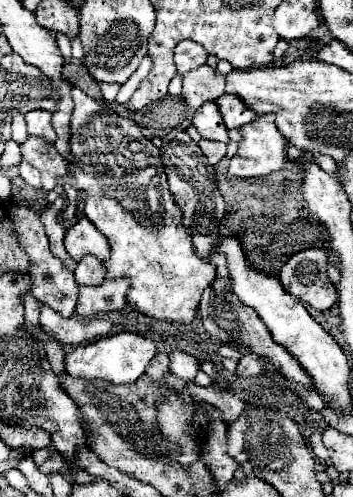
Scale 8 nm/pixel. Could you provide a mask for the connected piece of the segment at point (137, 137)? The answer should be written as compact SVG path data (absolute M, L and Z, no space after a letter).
M72 87L72 99L74 111L70 121L70 151L74 161L68 163L66 177L60 177L56 181L54 191L48 193L48 201L54 203L56 199L62 199L64 203L78 203L76 193L80 191L76 189L82 189L82 213L100 233L106 233L106 239L112 247L112 255L106 261L108 277L128 277L132 283L128 303L134 305L140 313L158 319L190 323L198 311L202 291L214 281L214 265L194 253L190 235L180 225L182 213L178 211L178 205L174 203L172 193L168 191L158 147L148 137L144 137L142 129L136 127L130 117L106 109L100 101L88 97L78 87Z

